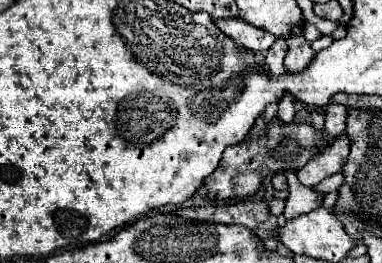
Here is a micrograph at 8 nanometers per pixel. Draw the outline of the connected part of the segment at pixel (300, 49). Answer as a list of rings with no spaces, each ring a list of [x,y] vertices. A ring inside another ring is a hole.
[[[295,29],[295,35],[291,39],[287,39],[287,45],[289,45],[289,51],[285,57],[285,69],[287,71],[305,71],[305,67],[309,67],[309,59],[313,59],[313,49],[303,39],[299,29]]]

